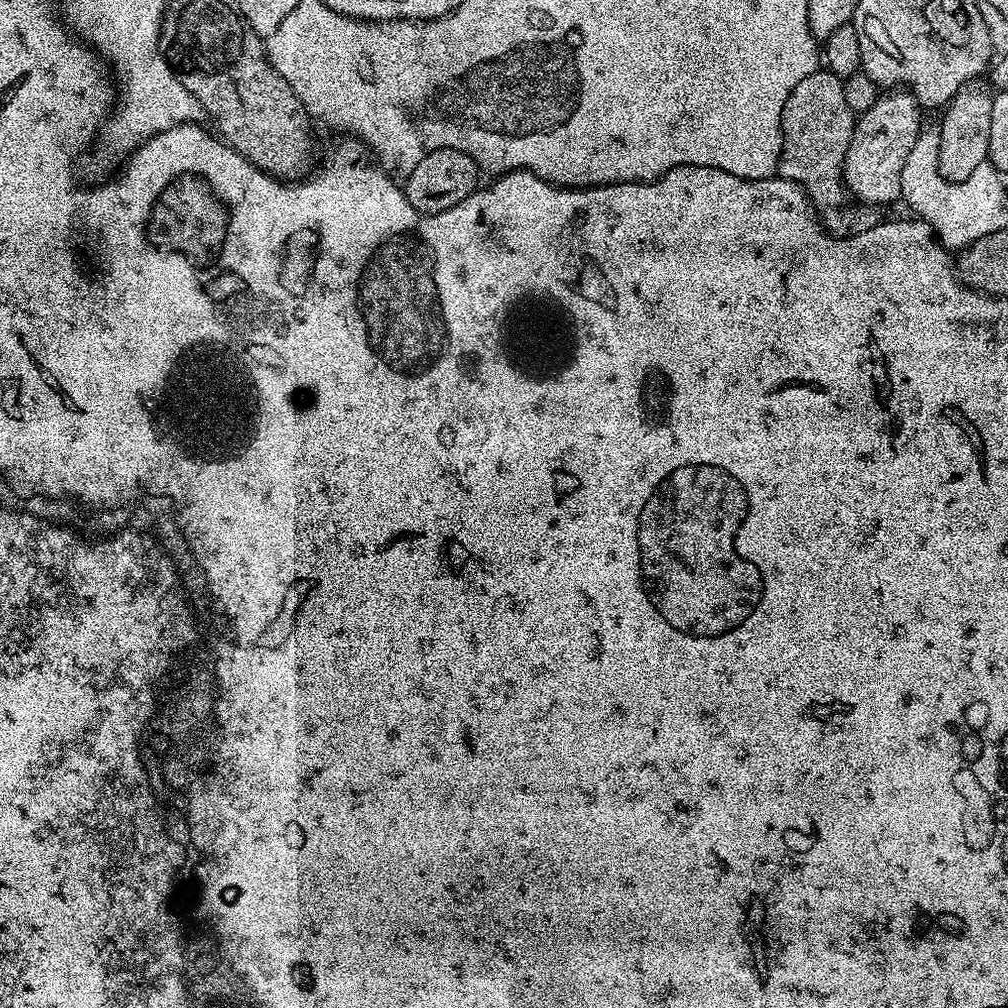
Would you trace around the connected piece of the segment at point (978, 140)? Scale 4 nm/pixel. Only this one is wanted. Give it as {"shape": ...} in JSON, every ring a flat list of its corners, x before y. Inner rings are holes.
{"shape":[[965,86,949,100,943,109,944,117,938,125,940,145,938,146,938,169,942,178,951,183,960,183,970,177,977,166,988,160,990,150,990,110,992,96,989,89]]}

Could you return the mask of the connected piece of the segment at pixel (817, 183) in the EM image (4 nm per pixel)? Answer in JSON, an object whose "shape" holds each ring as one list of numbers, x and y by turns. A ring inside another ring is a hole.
{"shape":[[817,70,814,74,802,78,802,82,794,86,790,98,786,98,786,106,782,110,784,141,780,151,779,179,794,180,804,189,808,199,812,201,812,207,816,209,820,223,832,236,866,234,866,230,870,230,882,220,879,207,857,202,844,185,844,159,856,129,856,118,857,113,852,112,850,106,846,106,844,80,827,70]]}

